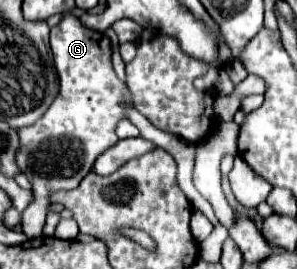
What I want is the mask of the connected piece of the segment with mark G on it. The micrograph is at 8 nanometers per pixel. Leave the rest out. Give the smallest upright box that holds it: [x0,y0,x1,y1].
[17,16,133,240]

